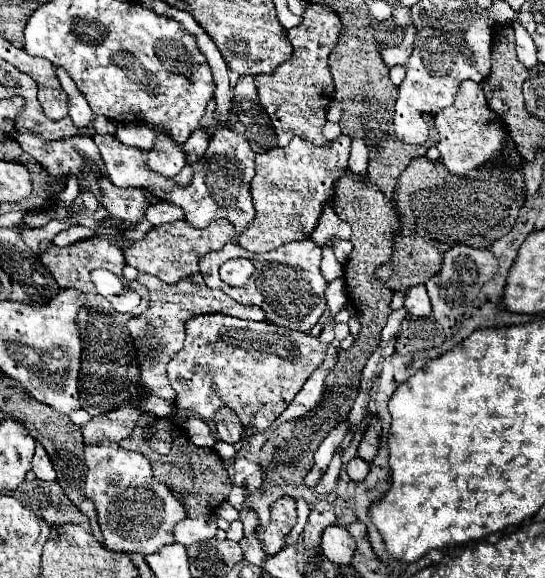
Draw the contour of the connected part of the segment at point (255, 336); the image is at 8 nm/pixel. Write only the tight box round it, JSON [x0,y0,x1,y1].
[167,314,333,436]

